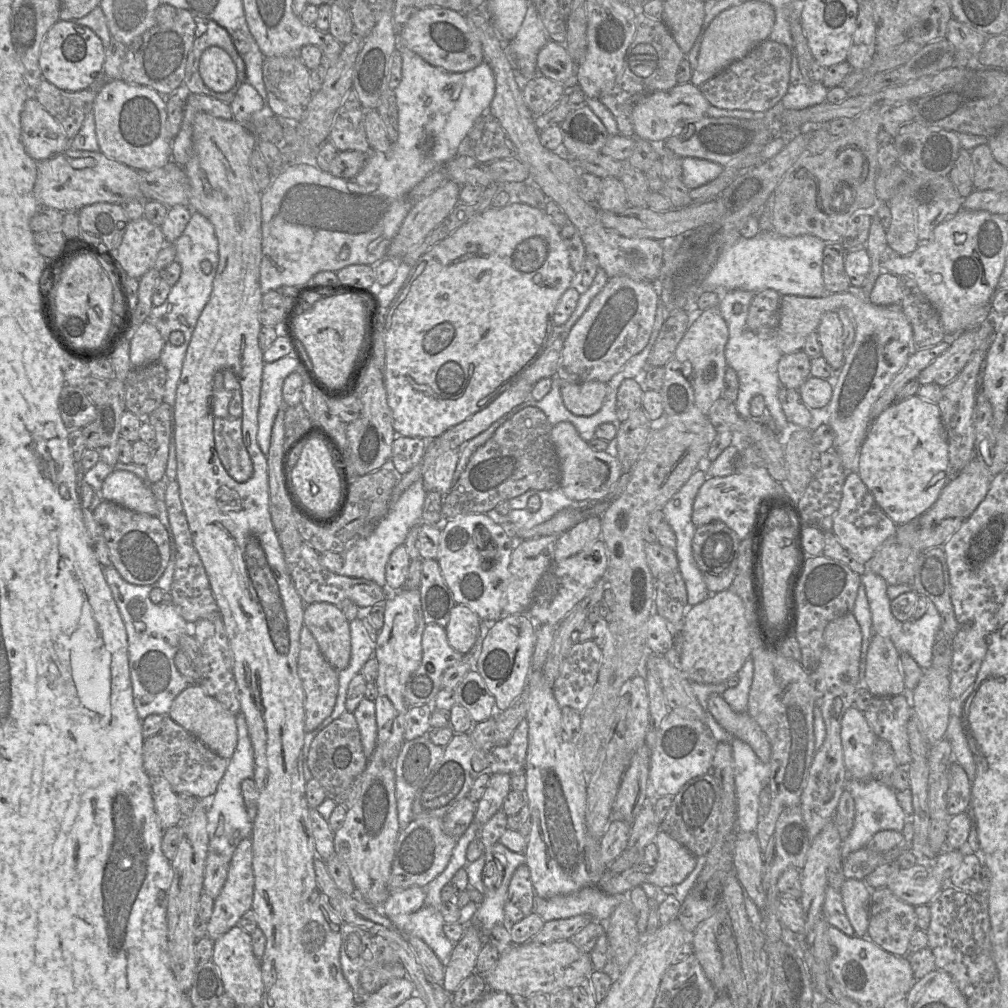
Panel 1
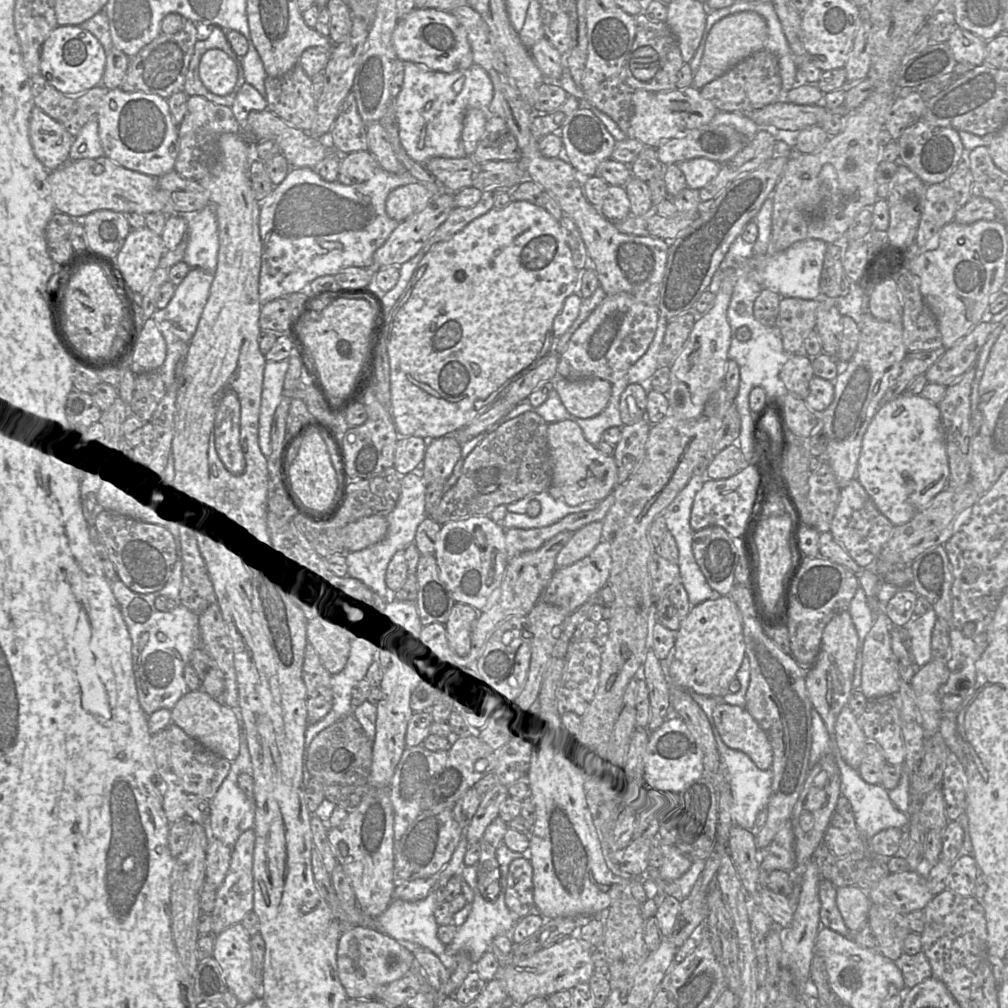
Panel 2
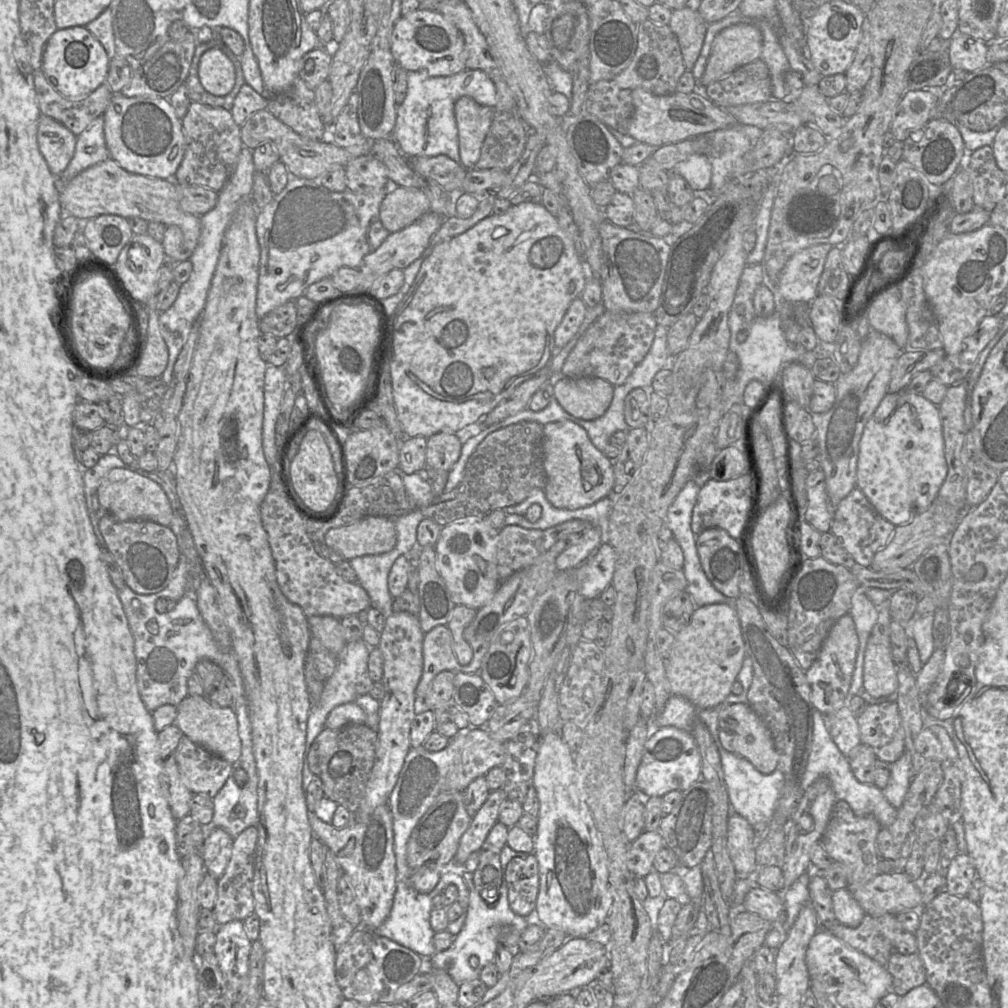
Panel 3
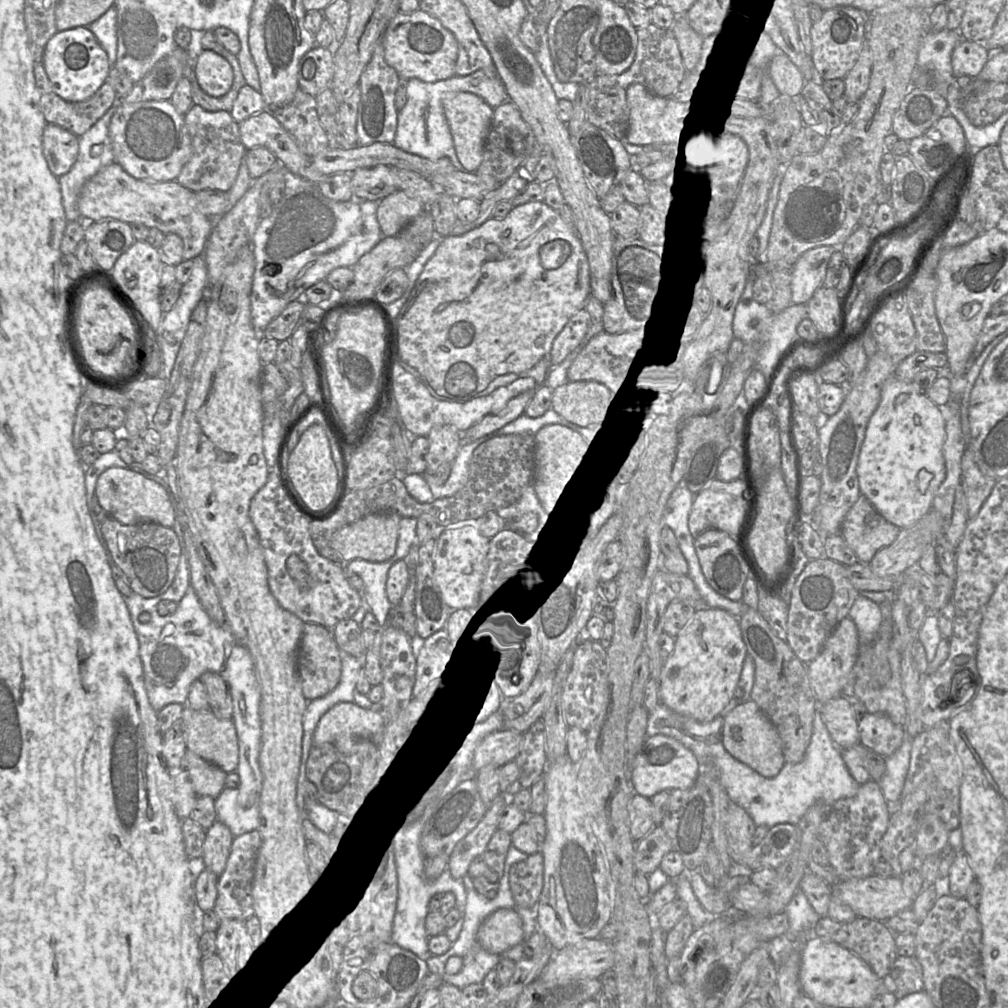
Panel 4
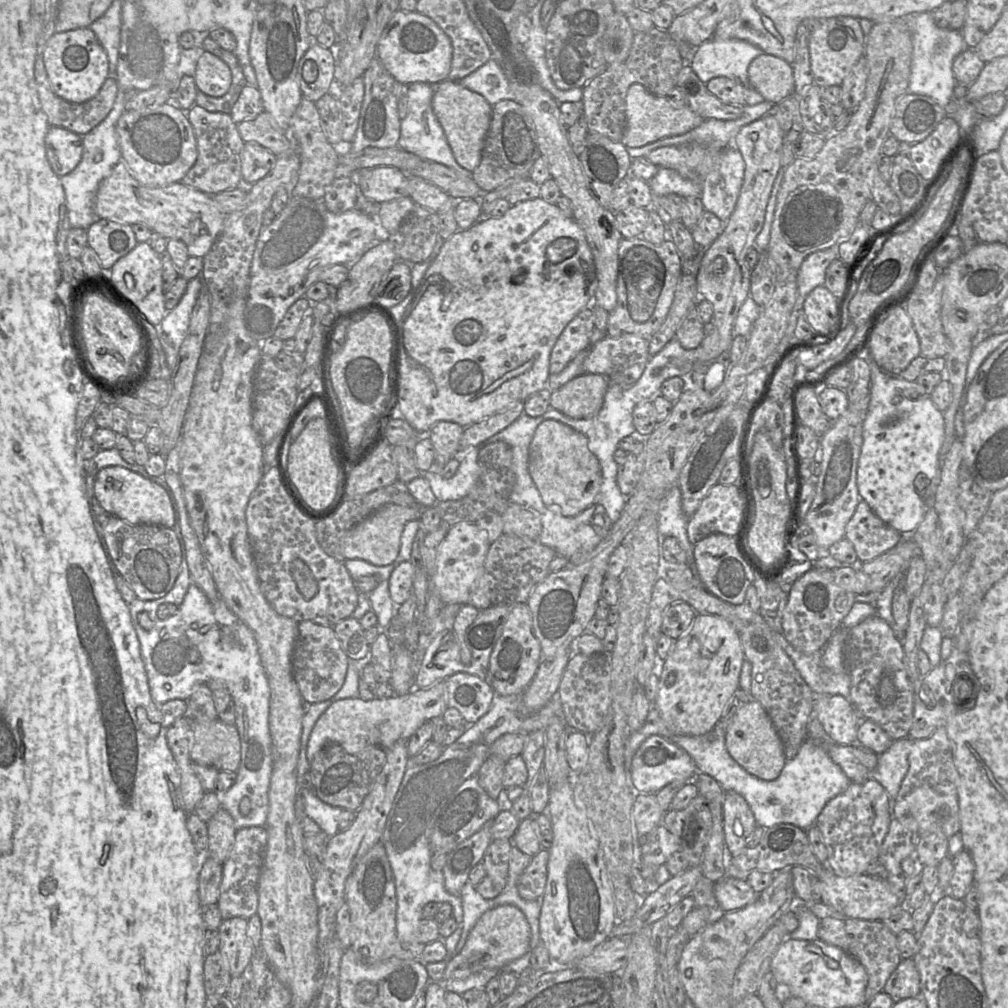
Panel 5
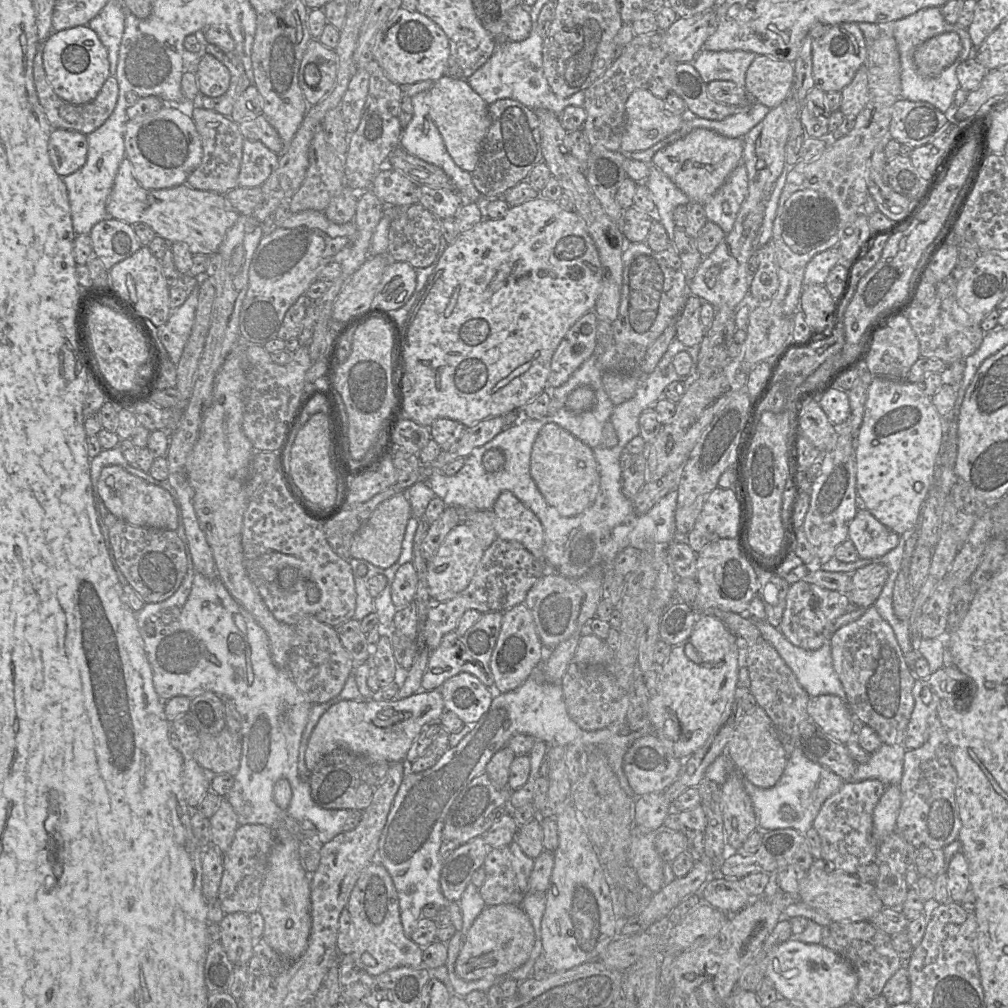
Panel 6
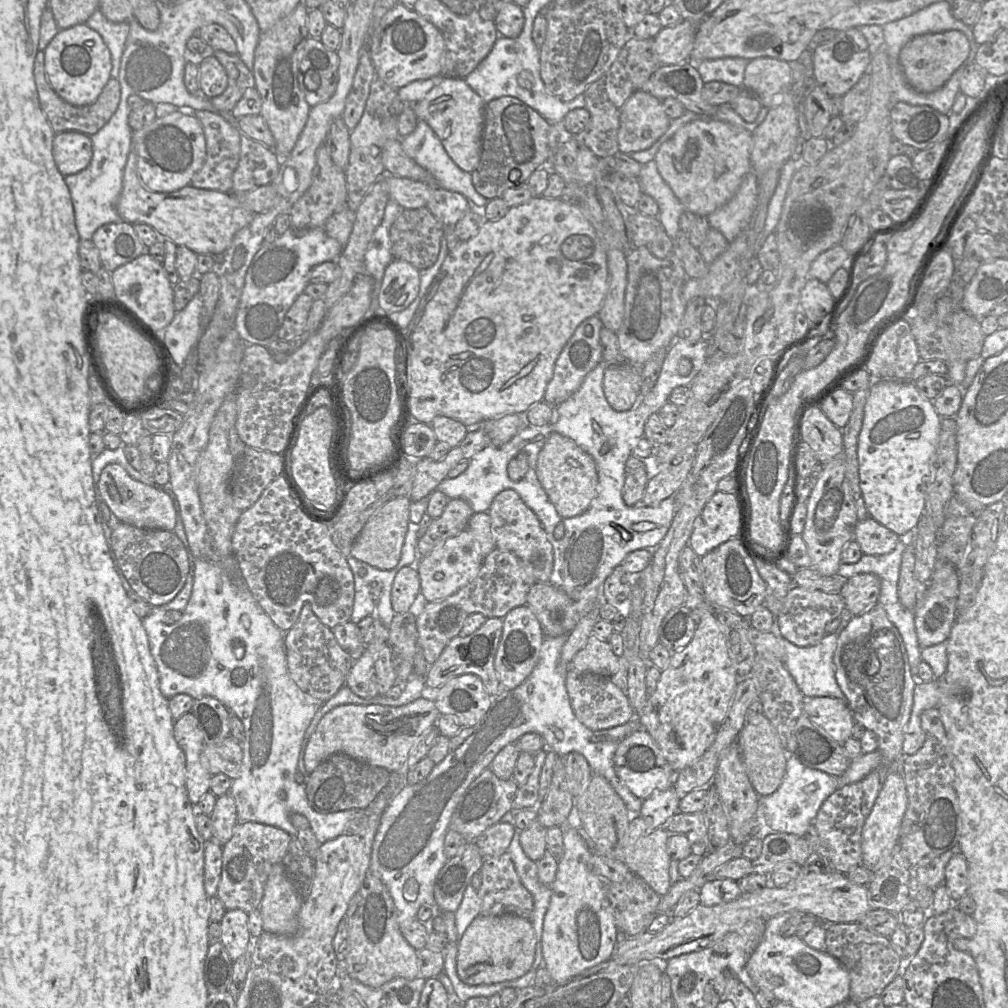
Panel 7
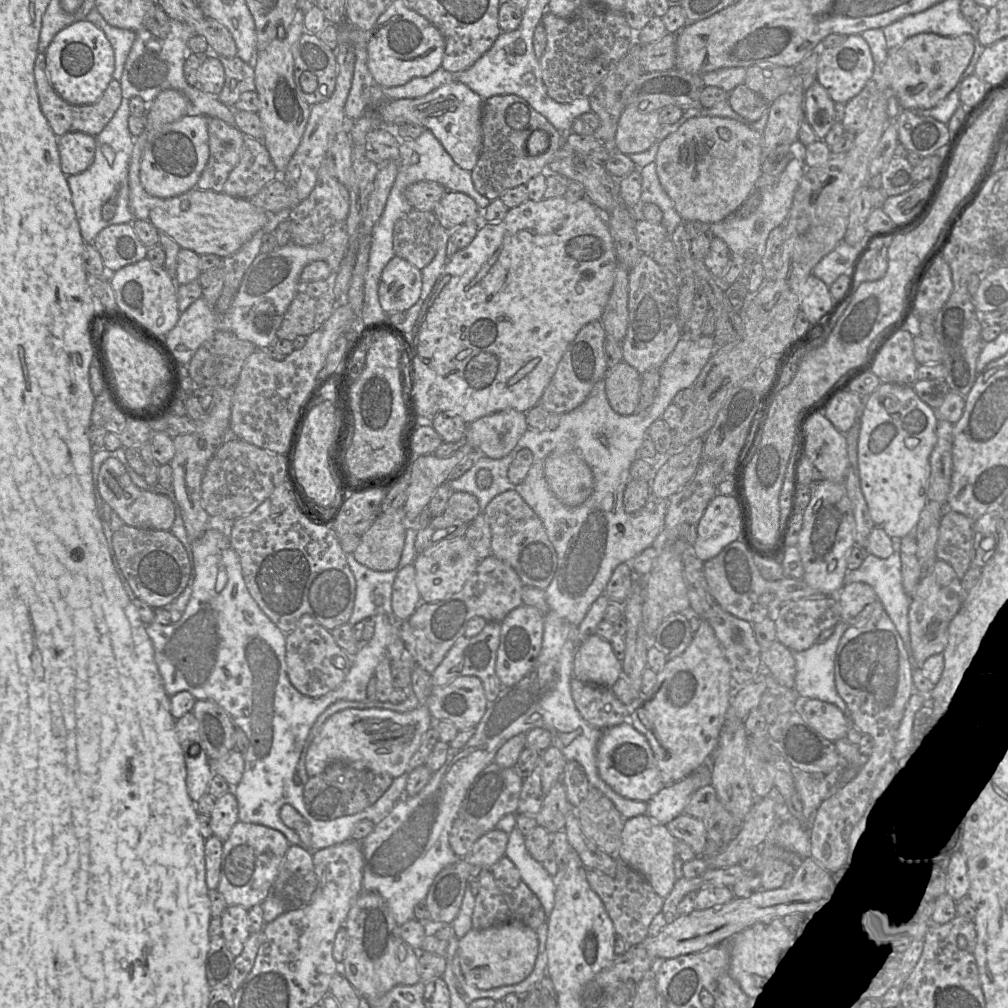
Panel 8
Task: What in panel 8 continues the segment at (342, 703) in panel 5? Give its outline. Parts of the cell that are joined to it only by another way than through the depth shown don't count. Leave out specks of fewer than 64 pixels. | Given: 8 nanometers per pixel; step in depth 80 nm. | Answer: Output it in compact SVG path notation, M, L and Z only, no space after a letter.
M419 705L416 709L398 713L384 709L345 709L330 716L322 725L320 732L310 744L305 761L306 773L316 776L333 762L342 762L355 769L366 769L378 773L389 774L397 778L406 773L408 763L421 744L422 737L435 721L427 705Z

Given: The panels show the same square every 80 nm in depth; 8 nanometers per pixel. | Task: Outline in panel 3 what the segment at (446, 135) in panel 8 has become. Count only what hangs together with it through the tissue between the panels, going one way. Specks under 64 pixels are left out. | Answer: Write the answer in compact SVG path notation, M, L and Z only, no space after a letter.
M463 96L454 105L458 129L460 164L475 169L484 139L494 116L494 108L483 106L471 97Z

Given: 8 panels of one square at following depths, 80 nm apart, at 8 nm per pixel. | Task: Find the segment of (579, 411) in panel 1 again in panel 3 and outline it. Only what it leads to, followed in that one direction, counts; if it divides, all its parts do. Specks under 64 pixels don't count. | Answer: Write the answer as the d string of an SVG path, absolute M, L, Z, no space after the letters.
M561 377L553 386L553 397L571 416L592 421L605 414L613 398L614 387L597 377Z

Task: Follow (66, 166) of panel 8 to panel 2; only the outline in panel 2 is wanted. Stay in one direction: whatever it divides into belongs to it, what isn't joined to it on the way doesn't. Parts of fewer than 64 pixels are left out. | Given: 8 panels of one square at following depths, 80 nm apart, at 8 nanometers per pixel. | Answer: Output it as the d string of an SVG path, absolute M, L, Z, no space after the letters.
M36 106L30 116L29 137L34 155L47 171L54 171L70 160L74 137Z

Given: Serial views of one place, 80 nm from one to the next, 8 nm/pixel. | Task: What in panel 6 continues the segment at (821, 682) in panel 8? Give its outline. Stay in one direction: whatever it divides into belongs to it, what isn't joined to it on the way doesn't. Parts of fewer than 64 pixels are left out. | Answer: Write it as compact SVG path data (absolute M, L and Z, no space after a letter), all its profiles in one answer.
M767 620L754 623L760 630L761 636L775 647L810 697L836 695L846 701L846 693L833 668L830 641L819 649L807 650L791 643L778 627L772 626Z

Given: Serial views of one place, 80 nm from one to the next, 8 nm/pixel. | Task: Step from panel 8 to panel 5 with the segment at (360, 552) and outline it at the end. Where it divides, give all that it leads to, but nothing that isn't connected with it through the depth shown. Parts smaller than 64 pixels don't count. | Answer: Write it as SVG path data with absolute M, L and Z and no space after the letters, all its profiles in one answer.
M386 504L347 531L340 541L341 554L345 559L364 560L376 566L392 564L400 551L401 536L407 522L420 520L423 510L420 505L407 507Z

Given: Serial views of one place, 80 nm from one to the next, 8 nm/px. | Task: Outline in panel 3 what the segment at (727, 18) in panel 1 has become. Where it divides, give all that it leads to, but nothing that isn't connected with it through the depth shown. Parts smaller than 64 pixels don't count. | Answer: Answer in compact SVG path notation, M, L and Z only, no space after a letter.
M748 24L724 28L714 38L705 71L698 81L703 87L729 75L758 59L763 37L759 29Z

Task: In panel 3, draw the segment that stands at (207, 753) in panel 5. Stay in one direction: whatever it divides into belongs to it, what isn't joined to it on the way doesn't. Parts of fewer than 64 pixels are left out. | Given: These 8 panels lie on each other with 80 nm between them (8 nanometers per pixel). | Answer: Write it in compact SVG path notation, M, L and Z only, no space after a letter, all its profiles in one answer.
M188 695L177 706L175 724L192 742L221 757L232 765L238 765L242 744L238 732L238 721L231 707L219 707L205 696Z

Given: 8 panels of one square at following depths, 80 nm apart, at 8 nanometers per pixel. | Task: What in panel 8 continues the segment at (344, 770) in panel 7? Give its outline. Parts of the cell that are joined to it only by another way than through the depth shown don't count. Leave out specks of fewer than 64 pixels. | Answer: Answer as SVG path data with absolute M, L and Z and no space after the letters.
M333 762L320 774L309 777L304 784L305 807L314 819L321 821L353 815L374 804L390 787L393 779L386 773L355 769L342 762Z

